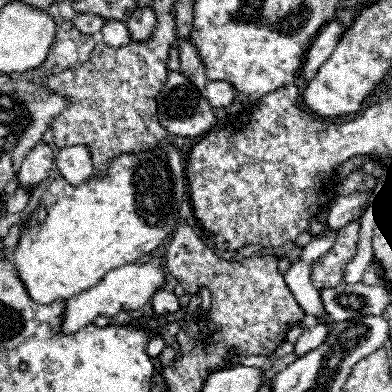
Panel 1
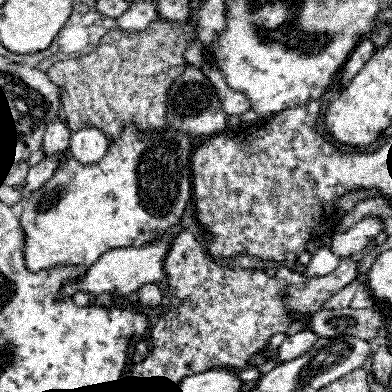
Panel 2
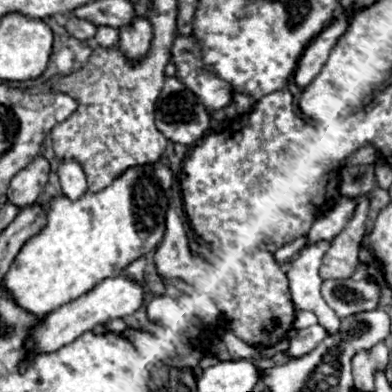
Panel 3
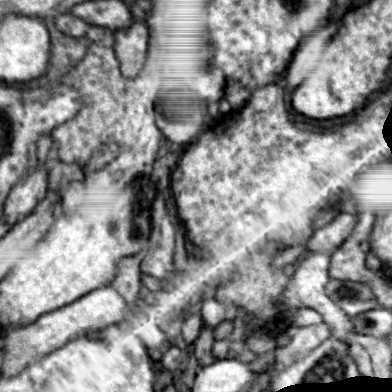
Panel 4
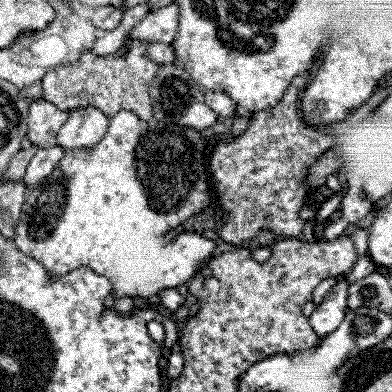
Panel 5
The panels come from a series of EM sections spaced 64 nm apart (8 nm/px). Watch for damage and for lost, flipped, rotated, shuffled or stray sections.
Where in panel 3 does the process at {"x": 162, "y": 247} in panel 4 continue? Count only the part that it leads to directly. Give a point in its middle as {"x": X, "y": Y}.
{"x": 253, "y": 294}

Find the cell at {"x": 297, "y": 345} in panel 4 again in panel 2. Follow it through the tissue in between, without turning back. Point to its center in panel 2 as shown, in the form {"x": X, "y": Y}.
{"x": 295, "y": 346}

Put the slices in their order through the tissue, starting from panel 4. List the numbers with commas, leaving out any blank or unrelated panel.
4, 3, 1, 2, 5

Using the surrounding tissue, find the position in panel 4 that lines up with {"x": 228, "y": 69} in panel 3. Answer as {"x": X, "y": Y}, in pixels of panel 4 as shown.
{"x": 223, "y": 64}

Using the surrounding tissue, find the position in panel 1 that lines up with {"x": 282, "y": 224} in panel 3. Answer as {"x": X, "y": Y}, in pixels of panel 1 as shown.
{"x": 280, "y": 230}

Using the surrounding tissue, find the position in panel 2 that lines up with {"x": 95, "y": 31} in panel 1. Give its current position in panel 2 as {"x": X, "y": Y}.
{"x": 112, "y": 15}

